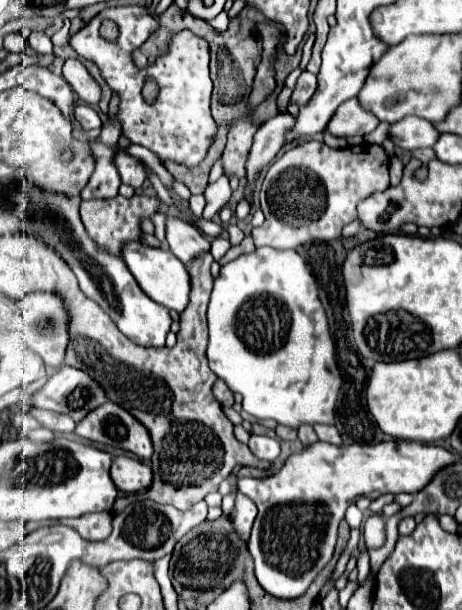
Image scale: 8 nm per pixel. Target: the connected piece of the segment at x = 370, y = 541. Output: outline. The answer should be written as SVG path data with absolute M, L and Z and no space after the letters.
M371 514L363 524L363 538L367 550L381 548L385 544L385 518L381 514Z

